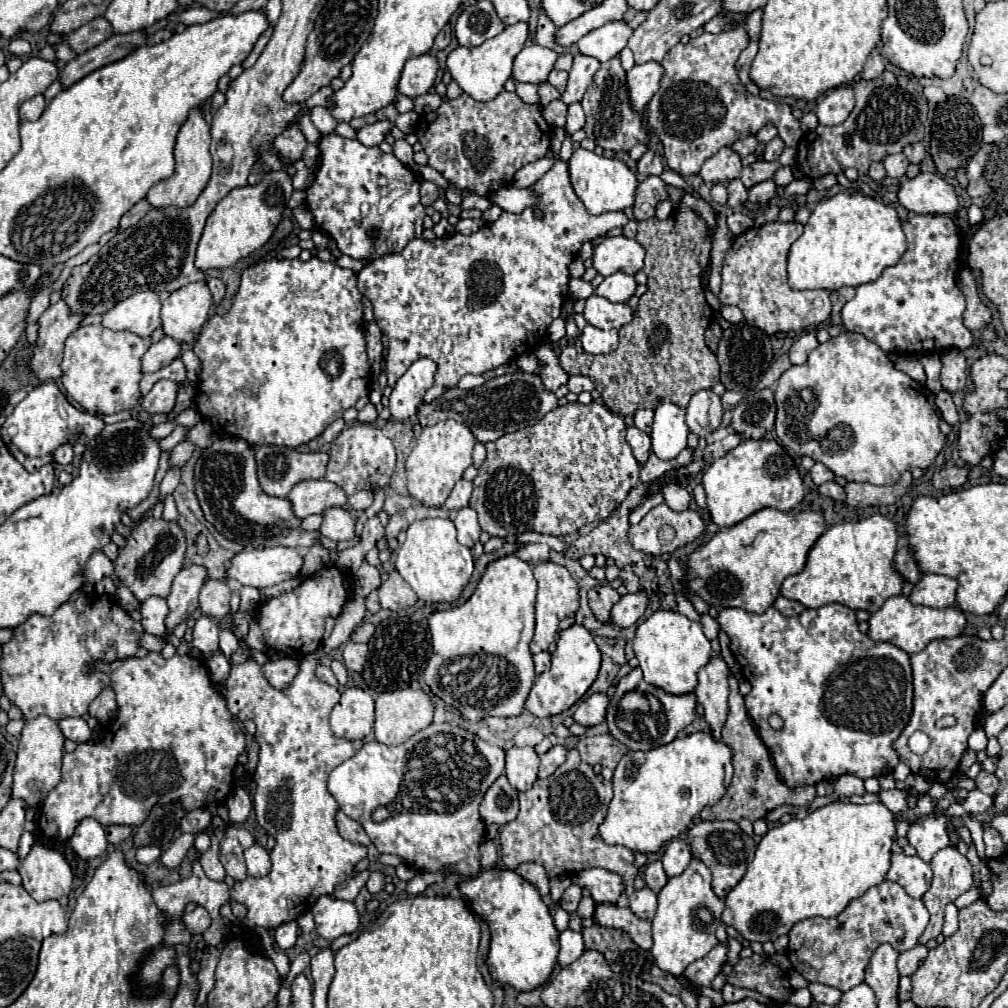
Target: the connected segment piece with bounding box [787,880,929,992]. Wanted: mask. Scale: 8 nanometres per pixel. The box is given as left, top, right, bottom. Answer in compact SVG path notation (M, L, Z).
M885 880L851 900L835 918L815 916L797 922L789 932L789 960L807 982L821 982L847 992L863 982L869 958L879 944L889 942L899 952L911 950L927 922L929 912L923 902L911 898L899 884Z

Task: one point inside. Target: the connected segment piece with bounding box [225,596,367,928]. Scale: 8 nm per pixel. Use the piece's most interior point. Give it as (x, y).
(298, 751)

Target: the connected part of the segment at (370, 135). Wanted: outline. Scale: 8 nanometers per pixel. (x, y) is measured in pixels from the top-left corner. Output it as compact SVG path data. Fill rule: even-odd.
M377 120L375 124L369 124L357 130L357 140L363 146L379 146L385 140L385 134L389 134L391 126L393 124L389 120Z

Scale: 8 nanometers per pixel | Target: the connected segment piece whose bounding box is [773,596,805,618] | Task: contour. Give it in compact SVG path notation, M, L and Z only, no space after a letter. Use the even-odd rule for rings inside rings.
M779 596L777 600L775 600L775 604L773 604L783 616L799 616L803 610L805 610L805 606L803 604L799 604L799 602L795 602L795 600L789 600L789 598L783 598L783 596Z

